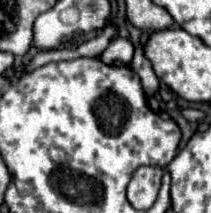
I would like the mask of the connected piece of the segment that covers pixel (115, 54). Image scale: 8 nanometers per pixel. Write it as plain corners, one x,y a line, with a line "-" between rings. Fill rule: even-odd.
115,38
111,44
97,56
103,64
113,64
113,66
129,66
133,58
133,44
125,38

